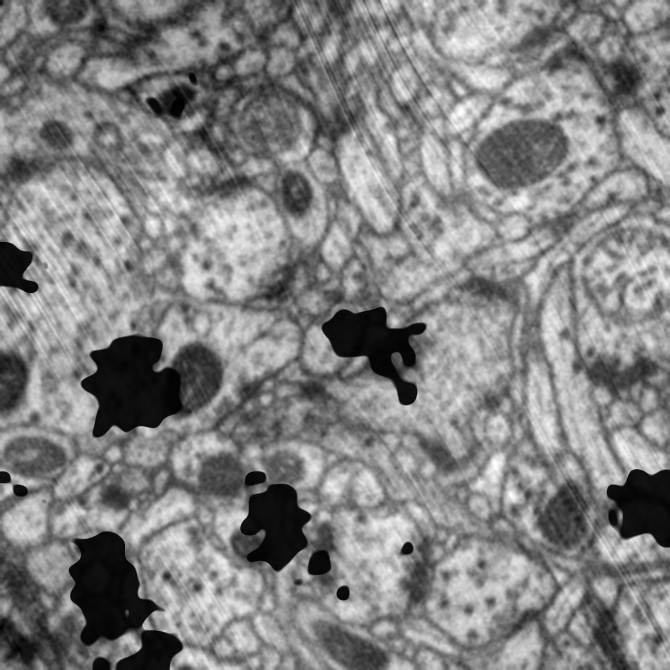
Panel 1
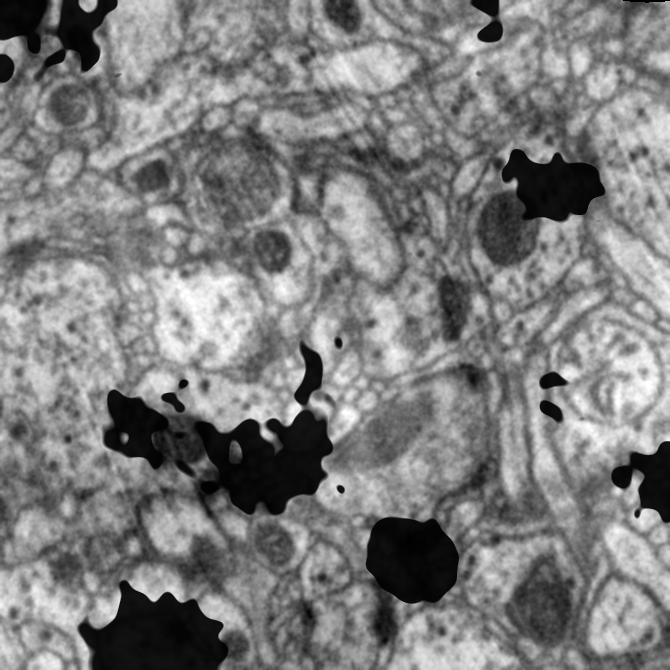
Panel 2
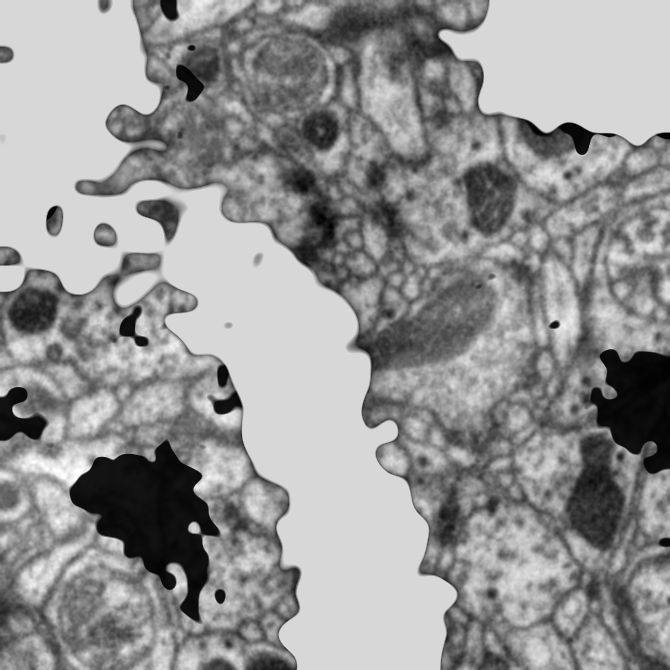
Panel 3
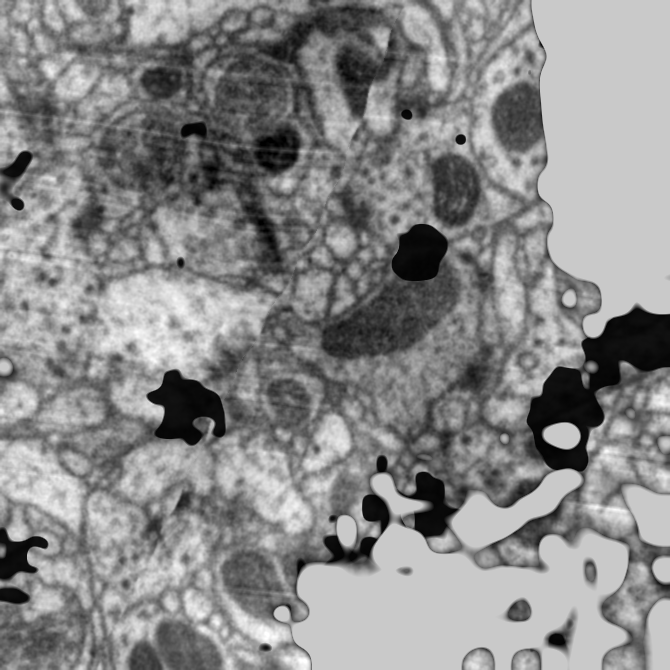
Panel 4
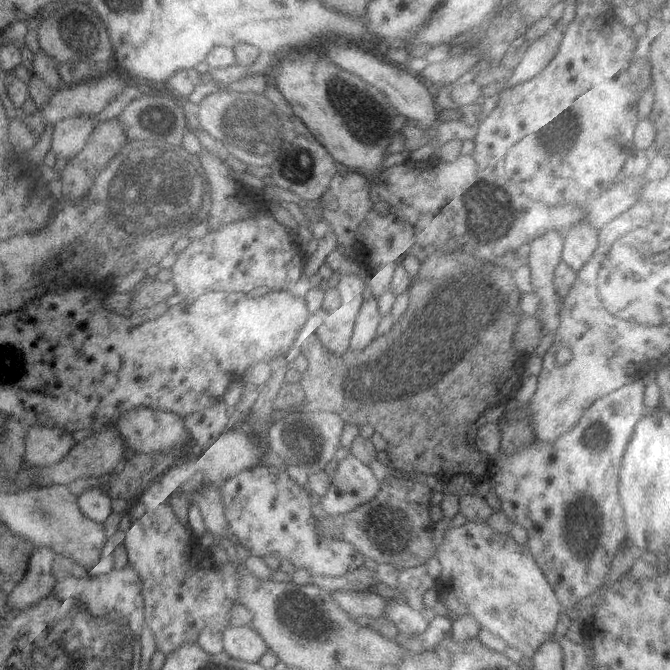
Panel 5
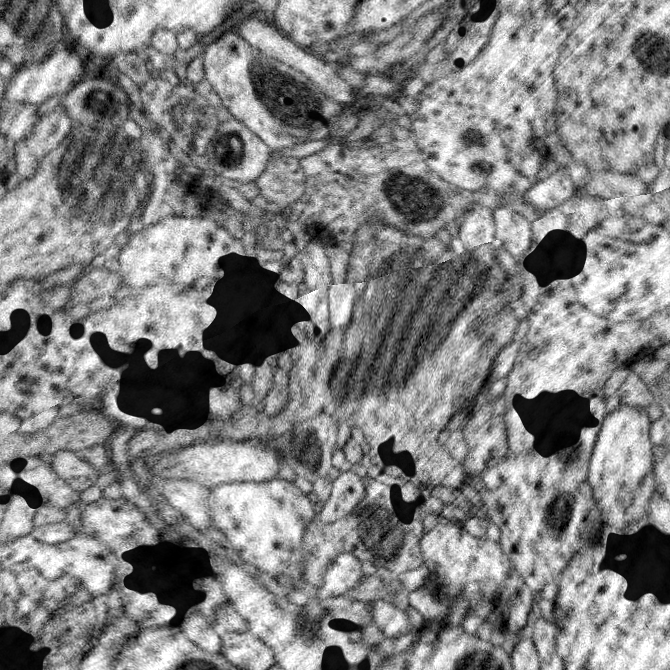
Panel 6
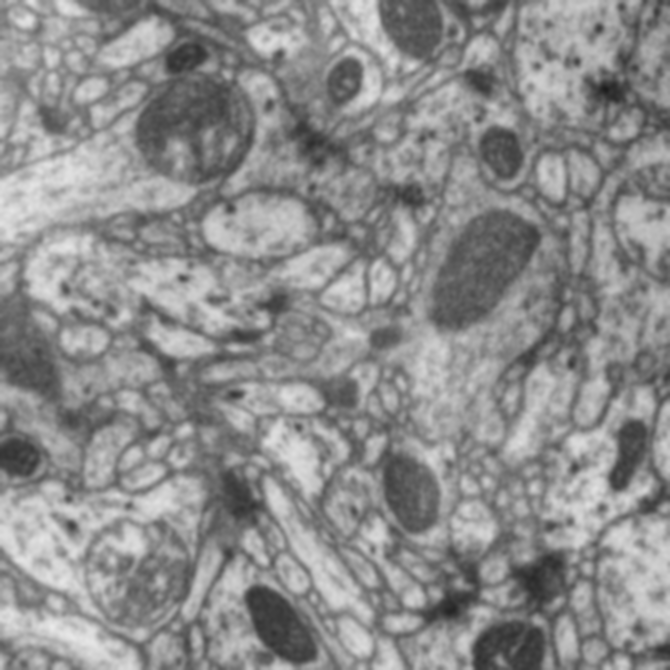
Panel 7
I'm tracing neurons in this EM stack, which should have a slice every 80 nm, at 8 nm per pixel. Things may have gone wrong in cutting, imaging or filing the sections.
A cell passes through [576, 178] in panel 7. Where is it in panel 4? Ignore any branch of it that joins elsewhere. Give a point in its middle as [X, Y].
[535, 246]

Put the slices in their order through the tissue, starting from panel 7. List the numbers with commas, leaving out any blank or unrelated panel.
7, 6, 5, 4, 3, 2, 1

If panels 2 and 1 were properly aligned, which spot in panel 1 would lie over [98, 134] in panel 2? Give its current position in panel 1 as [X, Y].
[98, 42]

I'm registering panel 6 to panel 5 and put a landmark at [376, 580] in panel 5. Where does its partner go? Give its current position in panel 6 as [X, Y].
[372, 587]

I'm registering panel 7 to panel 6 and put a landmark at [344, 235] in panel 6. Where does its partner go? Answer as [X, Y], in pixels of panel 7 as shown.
[433, 196]

